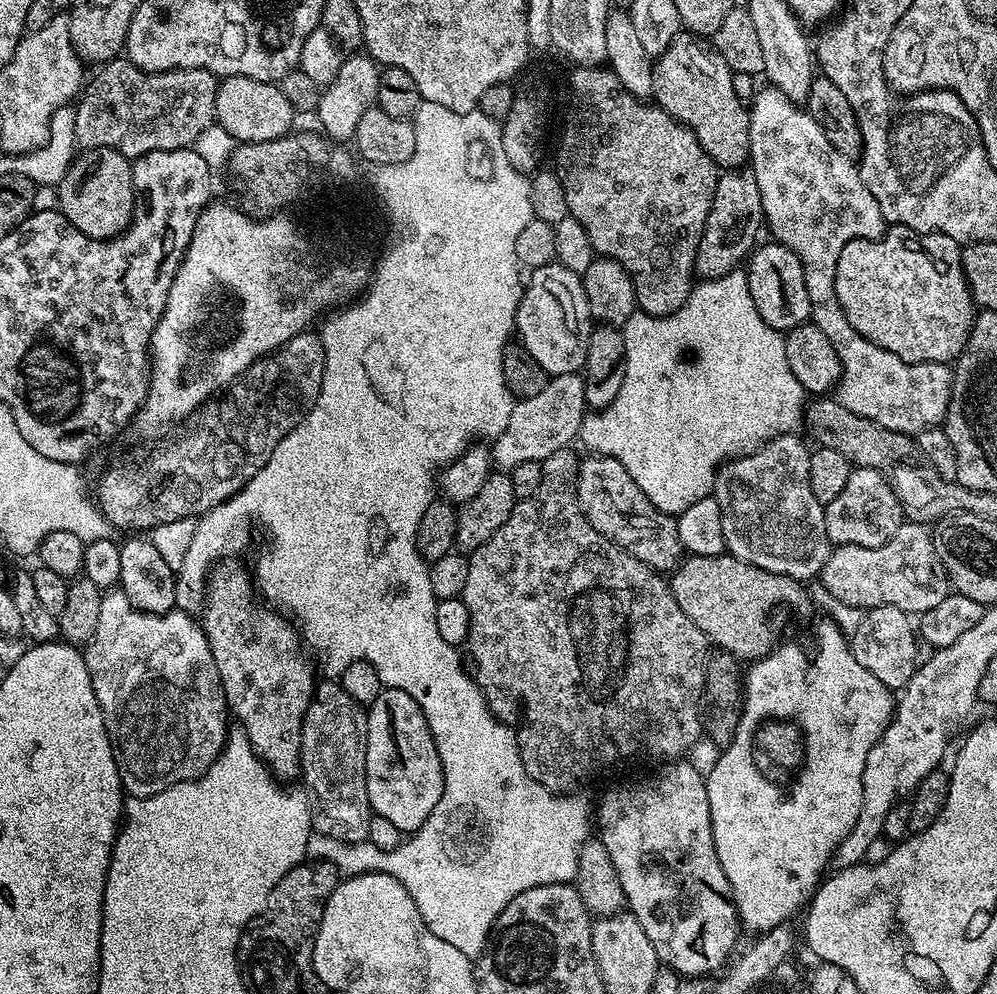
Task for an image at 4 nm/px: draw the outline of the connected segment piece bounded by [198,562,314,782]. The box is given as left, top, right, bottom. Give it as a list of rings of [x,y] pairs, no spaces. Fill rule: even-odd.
[[[220,562],[207,573],[206,591],[202,601],[202,611],[198,623],[204,630],[204,637],[218,666],[220,685],[224,688],[224,699],[228,702],[235,723],[243,728],[256,756],[273,777],[280,782],[290,782],[301,775],[300,735],[304,711],[310,706],[314,691],[312,668],[306,657],[300,653],[302,637],[295,627],[279,611],[271,607],[256,605],[258,592],[253,577],[240,562]]]

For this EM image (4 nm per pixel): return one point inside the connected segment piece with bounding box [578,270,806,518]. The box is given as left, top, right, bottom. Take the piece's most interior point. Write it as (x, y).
(711, 380)

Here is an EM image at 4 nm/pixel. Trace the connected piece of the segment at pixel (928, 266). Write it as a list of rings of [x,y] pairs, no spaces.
[[[901,224],[891,225],[883,236],[877,240],[851,240],[842,246],[842,254],[838,254],[838,266],[834,274],[834,290],[838,290],[838,302],[854,330],[862,334],[870,342],[882,346],[882,350],[890,350],[890,354],[898,354],[911,364],[948,364],[955,361],[960,351],[966,346],[966,338],[972,329],[972,322],[976,318],[977,307],[972,303],[972,295],[968,289],[968,283],[962,270],[962,258],[960,257],[962,246],[954,239],[941,232],[915,232]]]

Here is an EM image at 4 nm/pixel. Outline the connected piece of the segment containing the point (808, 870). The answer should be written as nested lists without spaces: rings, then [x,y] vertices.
[[[824,620],[816,628],[816,653],[808,657],[796,644],[784,644],[772,649],[761,660],[753,660],[743,673],[743,712],[737,724],[737,732],[733,734],[730,747],[721,751],[718,766],[710,770],[706,777],[708,797],[710,798],[710,822],[714,850],[718,854],[718,862],[722,862],[722,870],[730,882],[731,901],[740,914],[740,923],[753,934],[763,934],[779,924],[787,924],[796,911],[805,907],[814,889],[821,883],[825,875],[824,867],[835,857],[836,848],[850,834],[863,804],[863,774],[866,770],[866,758],[870,758],[870,750],[882,738],[886,726],[892,721],[894,711],[893,689],[882,686],[870,670],[865,670],[858,658],[854,658],[849,637],[832,620]]]

